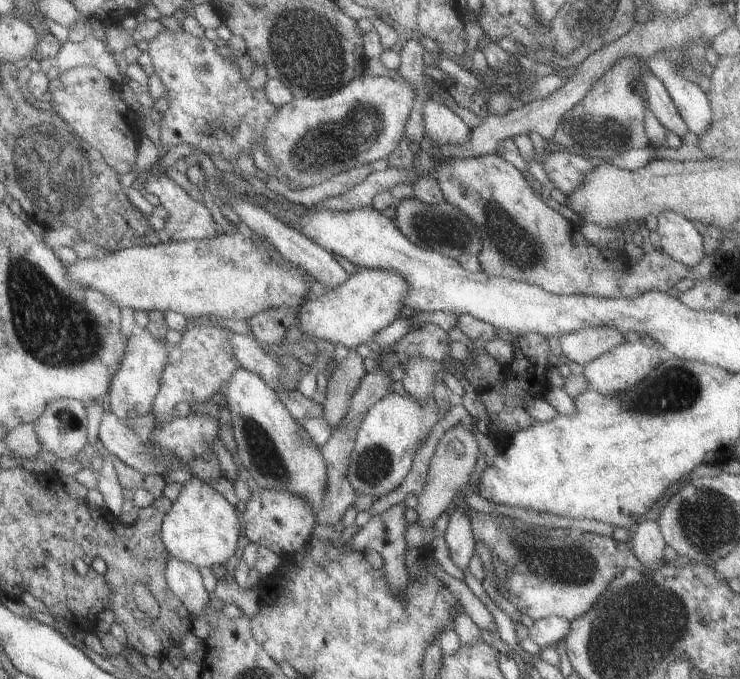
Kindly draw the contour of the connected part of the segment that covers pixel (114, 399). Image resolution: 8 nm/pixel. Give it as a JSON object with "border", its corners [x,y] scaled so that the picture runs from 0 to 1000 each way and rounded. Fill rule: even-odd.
{"border":[[[200,485],[182,486],[173,498],[162,542],[151,558],[146,589],[149,604],[162,622],[168,623],[174,614],[197,613],[205,607],[208,586],[211,586],[216,571],[222,539],[227,533],[230,511],[231,508],[222,501],[214,501],[211,495],[205,495]]]}

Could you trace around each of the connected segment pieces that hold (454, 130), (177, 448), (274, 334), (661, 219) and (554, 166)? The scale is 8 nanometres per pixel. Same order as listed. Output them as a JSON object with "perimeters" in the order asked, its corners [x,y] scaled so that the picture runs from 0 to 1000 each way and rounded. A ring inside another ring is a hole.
{"perimeters":[[[[585,146],[576,147],[570,156],[573,197],[592,212],[627,212],[638,194],[620,171],[603,155],[592,153]]],[[[257,605],[249,616],[231,616],[201,642],[219,663],[230,663],[246,680],[291,669],[286,651],[295,645],[296,613],[276,613]]],[[[405,448],[400,454],[380,451],[368,454],[368,457],[354,457],[335,471],[341,486],[339,492],[357,510],[361,507],[378,508],[389,483],[403,474],[404,457]]],[[[904,308],[886,320],[886,340],[896,374],[930,396],[953,383],[947,346],[935,325]]],[[[745,218],[732,243],[750,277],[768,289],[786,274],[797,253],[801,253],[805,237],[776,222]]]]}

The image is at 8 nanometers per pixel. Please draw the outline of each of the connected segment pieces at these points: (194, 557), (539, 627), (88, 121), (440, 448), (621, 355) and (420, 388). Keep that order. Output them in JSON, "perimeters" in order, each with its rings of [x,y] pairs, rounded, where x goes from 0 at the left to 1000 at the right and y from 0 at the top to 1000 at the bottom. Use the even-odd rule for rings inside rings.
{"perimeters":[[[[266,703],[246,713],[238,736],[224,754],[216,773],[219,798],[231,822],[243,828],[273,834],[295,834],[305,831],[308,823],[322,810],[328,776],[324,756],[300,728]]],[[[742,909],[723,915],[714,925],[714,947],[724,947],[732,957],[759,948],[759,943],[770,929],[770,915],[758,909]]],[[[101,97],[84,109],[78,109],[77,115],[69,116],[65,135],[70,135],[70,149],[68,152],[74,166],[100,189],[104,200],[112,203],[122,215],[132,219],[132,224],[138,227],[143,242],[151,250],[155,250],[161,258],[177,252],[193,194],[185,184],[184,168],[168,152],[159,125],[151,121],[143,109],[138,109],[130,99]]],[[[635,611],[624,620],[615,622],[605,636],[597,639],[581,686],[578,686],[576,713],[573,722],[564,728],[565,745],[559,748],[565,757],[565,775],[573,781],[584,778],[592,760],[605,751],[619,723],[630,722],[635,698],[646,680],[651,663],[646,658],[643,639],[641,639],[641,624],[635,624],[634,614]]],[[[842,502],[836,510],[827,513],[823,518],[808,524],[796,536],[791,538],[788,551],[795,563],[795,571],[805,574],[814,582],[830,582],[866,563],[886,539],[891,539],[907,523],[895,510],[873,510],[868,502]]],[[[554,524],[542,536],[546,542],[546,557],[543,566],[551,580],[562,589],[562,592],[573,592],[581,586],[586,589],[586,554],[592,546],[597,545],[596,533],[578,530],[570,524]]]]}

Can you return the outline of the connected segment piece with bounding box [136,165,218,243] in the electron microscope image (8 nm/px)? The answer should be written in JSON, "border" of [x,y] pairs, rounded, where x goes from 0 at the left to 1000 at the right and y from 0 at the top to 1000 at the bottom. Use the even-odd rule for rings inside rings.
{"border":[[[205,246],[189,253],[184,265],[186,262],[195,261],[196,265],[193,268],[192,275],[196,277],[200,284],[208,286],[208,289],[214,289],[214,295],[216,295],[216,300],[224,306],[224,312],[227,312],[227,318],[224,318],[224,324],[222,324],[222,336],[219,336],[219,342],[215,343],[215,349],[219,358],[235,358],[243,355],[254,355],[254,353],[281,353],[281,351],[289,351],[292,348],[293,330],[286,323],[286,317],[284,317],[284,309],[278,306],[276,299],[268,297],[268,295],[262,295],[259,289],[255,289],[251,284],[251,280],[238,271],[231,262],[228,262],[224,256],[224,250],[220,250],[218,258],[205,256]]]}

